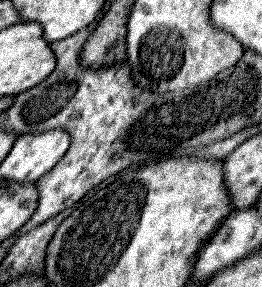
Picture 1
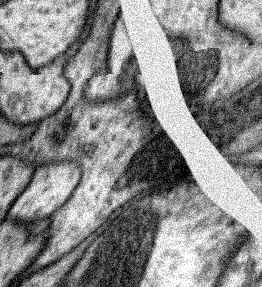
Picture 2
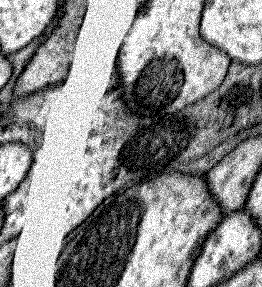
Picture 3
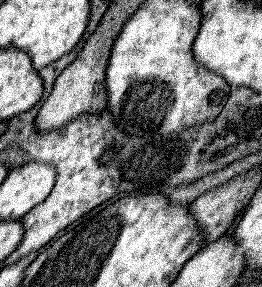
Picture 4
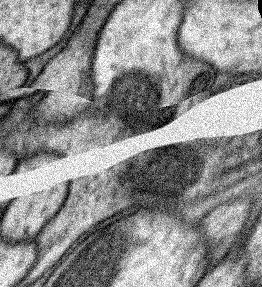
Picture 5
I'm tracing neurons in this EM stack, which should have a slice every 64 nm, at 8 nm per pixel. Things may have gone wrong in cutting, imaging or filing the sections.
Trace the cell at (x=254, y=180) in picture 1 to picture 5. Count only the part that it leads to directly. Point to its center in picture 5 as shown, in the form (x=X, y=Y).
(x=222, y=228)

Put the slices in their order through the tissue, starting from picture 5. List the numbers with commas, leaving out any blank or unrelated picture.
5, 4, 3, 2, 1

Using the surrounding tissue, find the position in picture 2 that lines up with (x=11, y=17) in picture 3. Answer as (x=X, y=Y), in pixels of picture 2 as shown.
(x=31, y=34)

